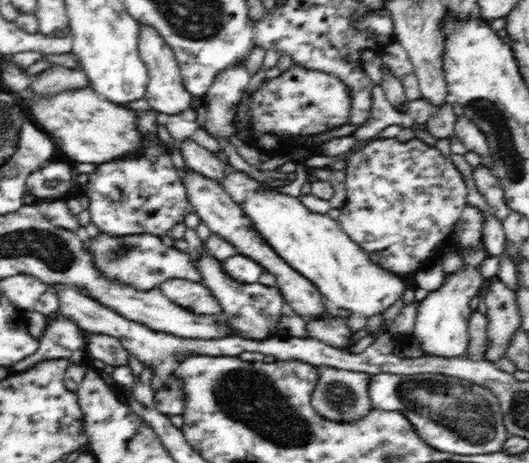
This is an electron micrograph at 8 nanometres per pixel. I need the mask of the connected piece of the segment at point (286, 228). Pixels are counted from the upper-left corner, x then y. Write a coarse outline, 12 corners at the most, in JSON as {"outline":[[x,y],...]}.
{"outline":[[278,191],[242,202],[262,239],[332,306],[366,317],[400,275],[327,214]]}

